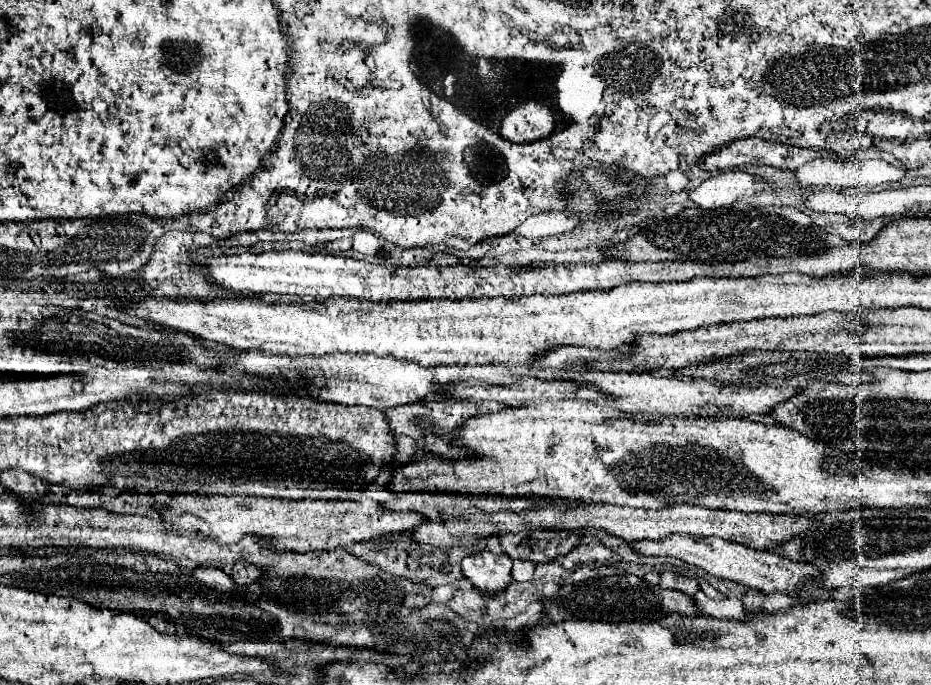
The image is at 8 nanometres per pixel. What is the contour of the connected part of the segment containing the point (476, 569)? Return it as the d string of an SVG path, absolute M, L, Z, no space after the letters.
M490 550L470 552L462 558L462 574L472 580L472 584L484 594L500 592L512 580L510 576L512 558L508 554L494 554Z

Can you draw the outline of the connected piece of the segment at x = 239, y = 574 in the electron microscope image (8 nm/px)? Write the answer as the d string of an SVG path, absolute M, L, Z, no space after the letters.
M236 562L234 566L232 566L232 578L234 578L234 582L238 584L238 586L248 586L248 584L252 584L256 578L260 578L262 576L262 572L258 572L260 568L258 566L252 566L252 564L248 564L248 562Z

